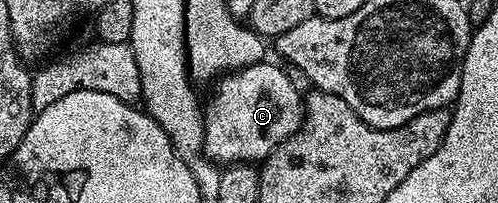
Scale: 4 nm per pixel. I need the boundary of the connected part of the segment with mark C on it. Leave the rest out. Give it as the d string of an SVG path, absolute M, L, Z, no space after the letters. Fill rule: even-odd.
M264 59L255 65L245 65L242 69L222 74L218 78L215 90L211 93L211 102L206 102L203 119L203 151L212 161L226 167L236 163L259 163L270 155L283 141L299 132L305 112L304 98L289 83L286 68L278 69Z

